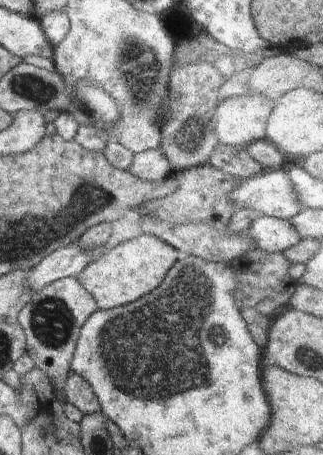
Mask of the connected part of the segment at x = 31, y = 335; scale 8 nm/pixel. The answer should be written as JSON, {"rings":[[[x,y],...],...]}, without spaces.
{"rings":[[[65,277],[45,285],[38,290],[30,301],[23,305],[18,316],[27,341],[25,353],[35,363],[35,367],[43,371],[53,386],[63,391],[67,377],[71,373],[71,357],[73,356],[81,327],[99,307],[88,291],[74,277]]]}

